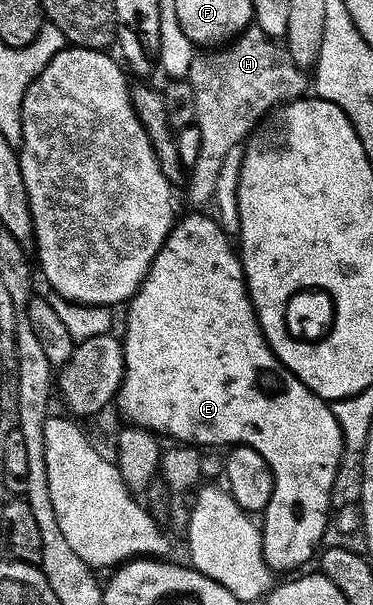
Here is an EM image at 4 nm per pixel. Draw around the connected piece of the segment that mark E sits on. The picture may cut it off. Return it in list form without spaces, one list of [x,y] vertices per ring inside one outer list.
[[[194,210],[191,216],[186,216],[177,221],[170,229],[162,248],[156,254],[154,261],[151,262],[150,269],[142,280],[137,292],[128,301],[126,312],[126,336],[121,337],[123,350],[123,378],[122,385],[118,389],[116,406],[127,416],[131,425],[145,428],[150,433],[171,436],[174,442],[189,442],[194,446],[200,444],[226,444],[225,446],[245,446],[256,450],[260,458],[270,468],[274,477],[271,497],[268,498],[264,515],[260,520],[260,531],[262,533],[262,553],[266,563],[271,569],[286,572],[289,568],[294,568],[297,564],[306,564],[310,560],[310,555],[323,543],[322,535],[328,530],[328,521],[332,516],[332,505],[330,506],[330,491],[334,488],[334,479],[338,476],[338,463],[344,455],[343,432],[338,425],[338,417],[334,416],[331,405],[325,400],[321,400],[314,391],[304,382],[300,382],[288,371],[276,357],[270,347],[266,345],[266,339],[262,333],[262,328],[258,324],[258,315],[254,312],[254,307],[250,301],[250,295],[246,289],[246,275],[242,269],[242,261],[231,237],[222,229],[213,215],[201,216],[201,211]]]

